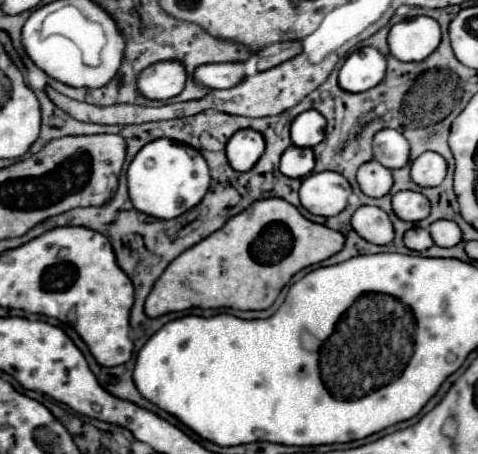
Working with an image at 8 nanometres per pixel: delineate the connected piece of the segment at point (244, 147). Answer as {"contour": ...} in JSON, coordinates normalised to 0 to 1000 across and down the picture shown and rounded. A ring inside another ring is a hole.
{"contour":[[[500,284],[496,293],[483,297],[471,333],[475,333],[479,363],[492,377],[508,381],[508,377],[521,377],[550,341],[554,306],[533,284]]]}

